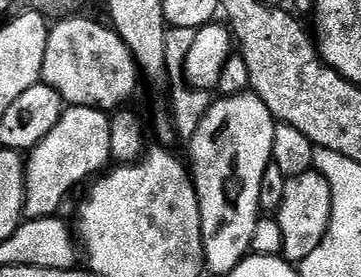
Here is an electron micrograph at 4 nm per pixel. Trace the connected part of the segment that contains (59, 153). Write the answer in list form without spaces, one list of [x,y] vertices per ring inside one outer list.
[[[66,106],[55,129],[39,141],[24,160],[25,200],[22,203],[25,219],[52,219],[65,203],[65,198],[84,179],[100,176],[110,166],[111,118],[98,107]]]

